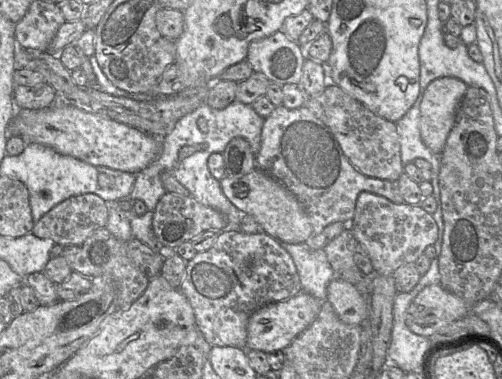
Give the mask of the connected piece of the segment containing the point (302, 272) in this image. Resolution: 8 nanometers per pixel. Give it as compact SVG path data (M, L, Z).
M281 243L291 255L302 286L302 292L327 301L327 286L336 277L323 249L312 250L306 243Z

